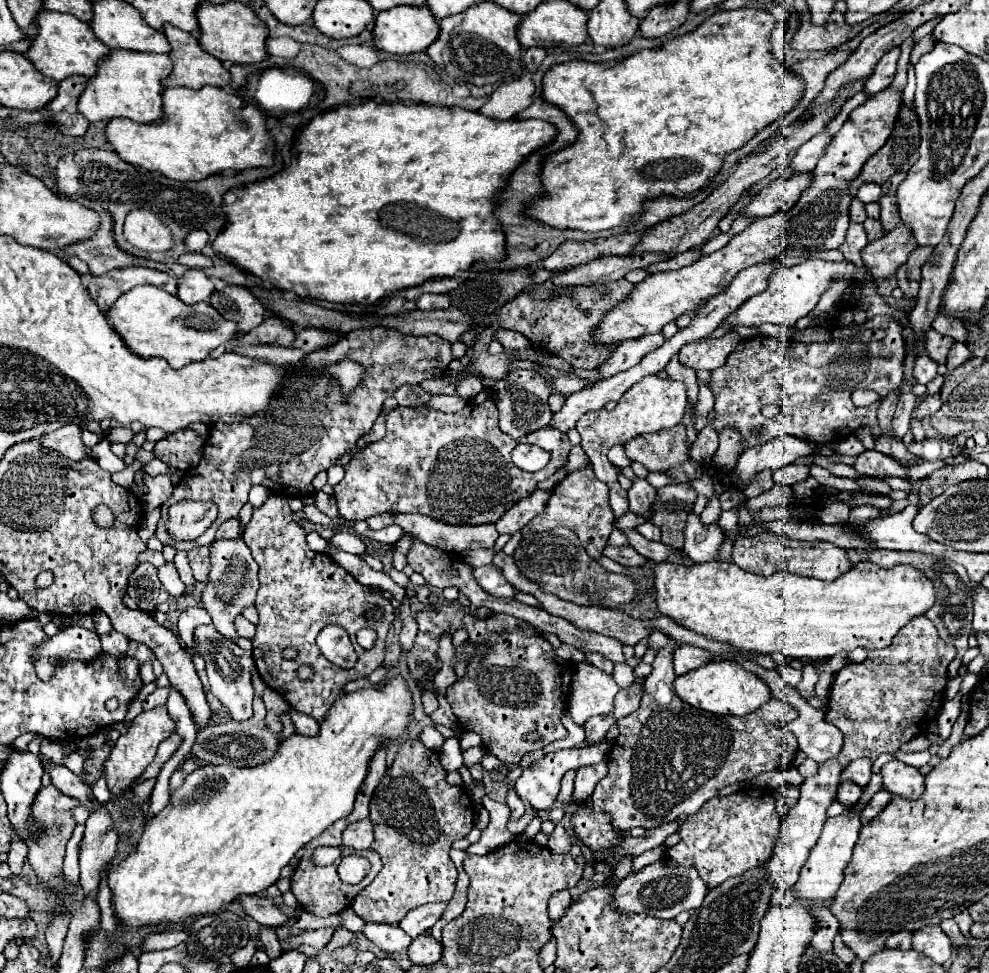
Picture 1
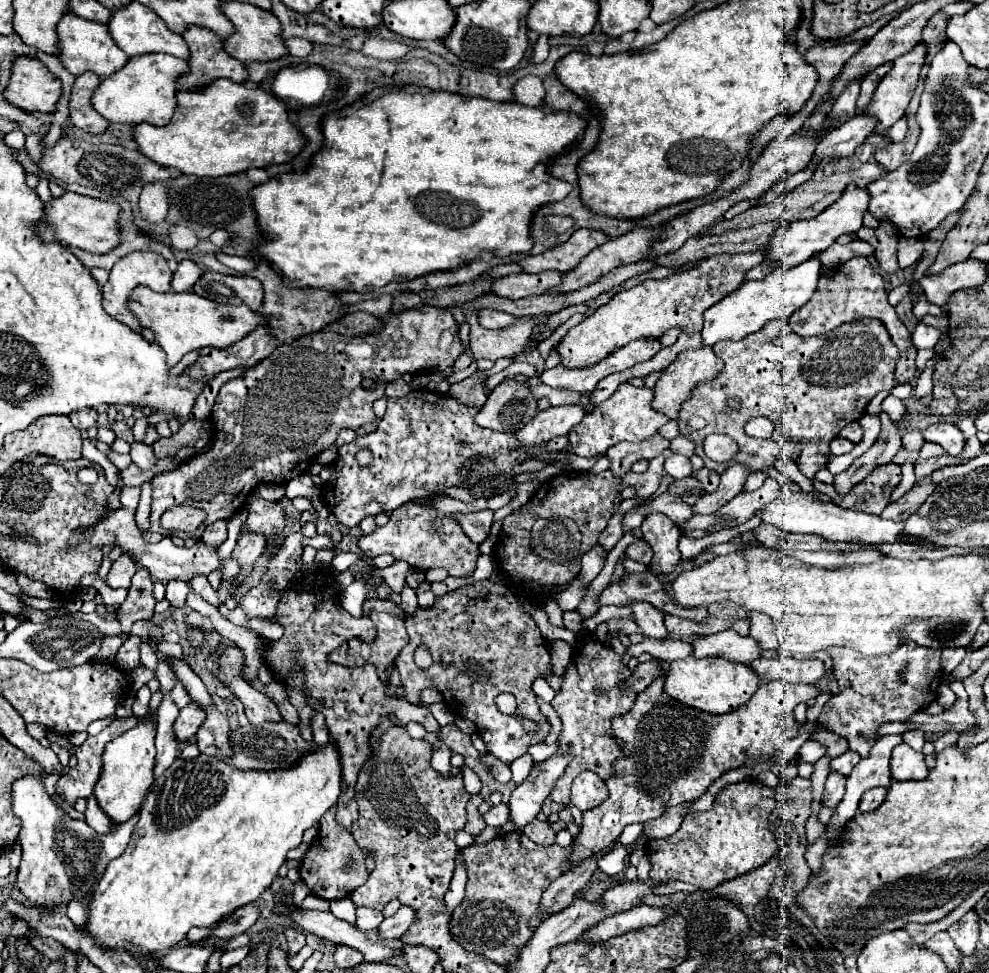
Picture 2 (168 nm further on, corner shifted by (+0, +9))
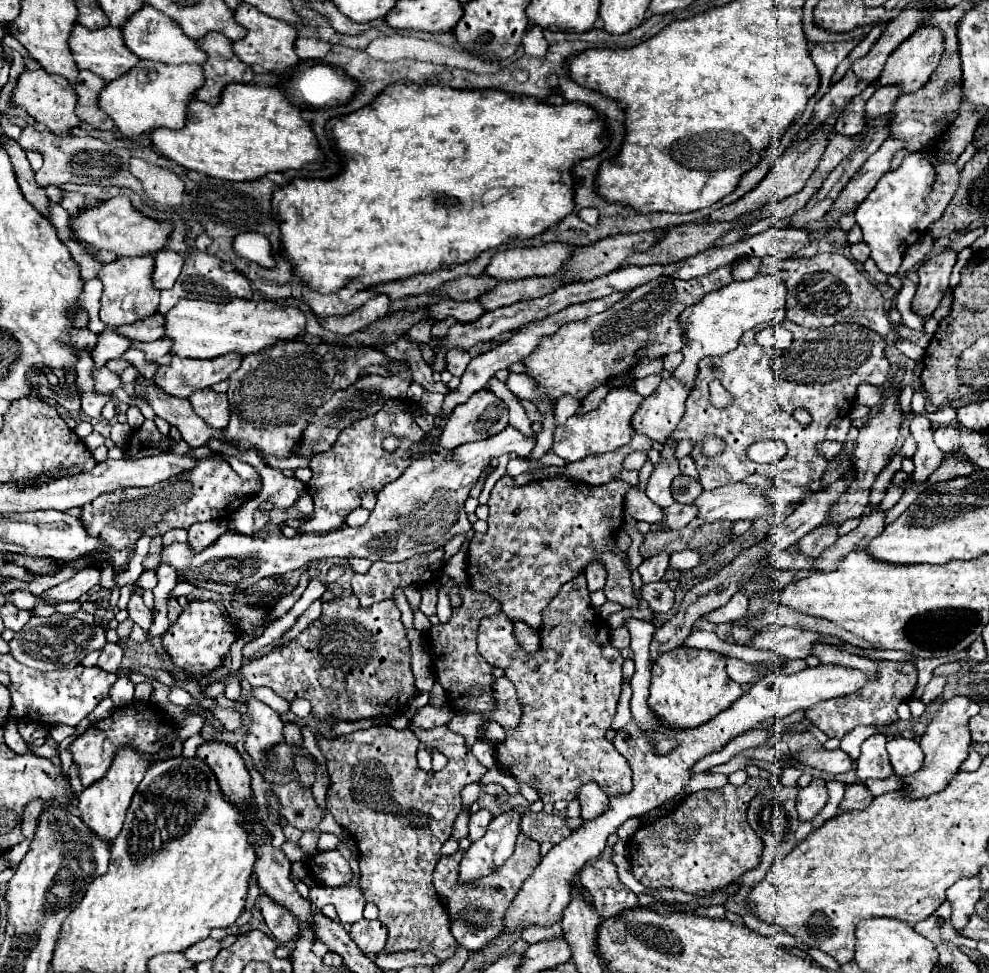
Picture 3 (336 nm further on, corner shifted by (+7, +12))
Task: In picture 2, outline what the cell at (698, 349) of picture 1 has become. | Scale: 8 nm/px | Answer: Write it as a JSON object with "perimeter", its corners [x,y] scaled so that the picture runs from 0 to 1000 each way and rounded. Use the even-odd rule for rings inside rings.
{"perimeter":[[[716,356],[688,362],[663,393],[661,419],[675,425],[679,432],[686,430],[688,417],[692,411],[696,411],[700,399],[706,393],[722,388],[728,380],[730,370]]]}

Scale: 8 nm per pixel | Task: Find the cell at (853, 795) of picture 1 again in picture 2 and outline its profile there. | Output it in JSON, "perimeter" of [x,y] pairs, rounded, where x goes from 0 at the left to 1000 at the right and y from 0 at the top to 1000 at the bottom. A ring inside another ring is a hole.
{"perimeter":[[[839,793],[839,795],[837,795],[837,802],[835,802],[831,826],[843,830],[843,828],[851,822],[853,810],[855,810],[855,798],[851,798],[851,795],[847,795],[847,793]]]}

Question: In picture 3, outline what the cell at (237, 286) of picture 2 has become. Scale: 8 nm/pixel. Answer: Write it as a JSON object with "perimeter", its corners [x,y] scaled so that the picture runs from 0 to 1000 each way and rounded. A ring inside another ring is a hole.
{"perimeter":[[[193,256],[187,264],[187,272],[183,276],[183,283],[179,285],[177,293],[169,299],[163,299],[163,311],[161,311],[161,322],[169,324],[171,318],[175,316],[175,311],[179,311],[181,307],[203,307],[203,309],[213,309],[213,311],[230,311],[236,307],[254,307],[256,305],[256,297],[254,291],[248,283],[244,283],[242,279],[225,279],[223,276],[223,266],[201,258],[201,256]]]}

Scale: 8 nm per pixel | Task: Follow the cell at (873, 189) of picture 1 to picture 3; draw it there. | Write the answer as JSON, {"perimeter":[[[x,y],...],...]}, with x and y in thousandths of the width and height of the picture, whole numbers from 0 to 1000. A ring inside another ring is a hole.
{"perimeter":[[[945,153],[919,159],[907,176],[899,176],[891,182],[885,194],[867,213],[867,231],[873,237],[873,250],[881,256],[881,266],[895,283],[905,283],[911,274],[913,260],[923,252],[937,233],[947,227],[968,194],[968,168],[951,168]]]}

